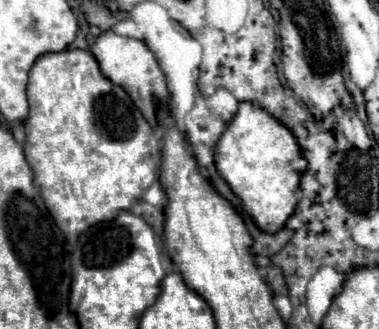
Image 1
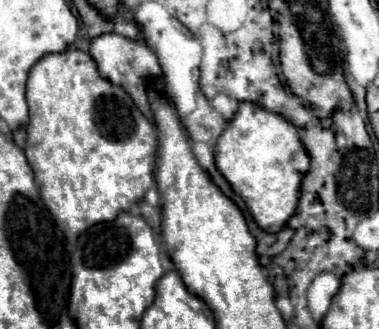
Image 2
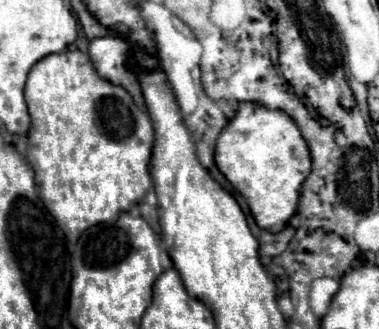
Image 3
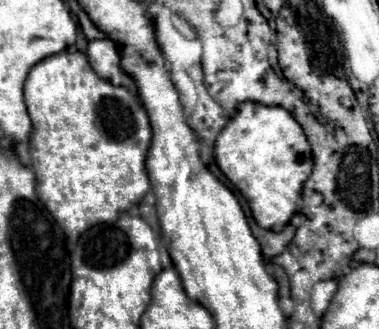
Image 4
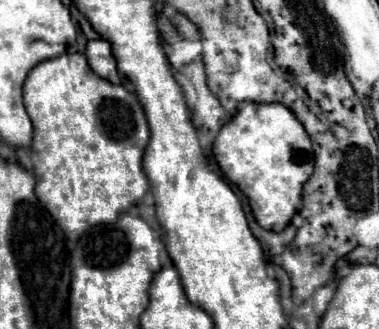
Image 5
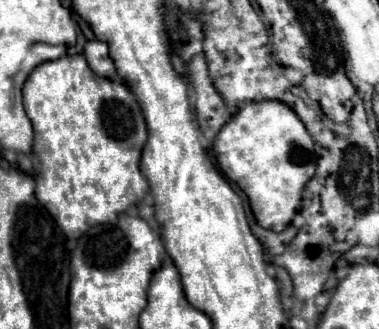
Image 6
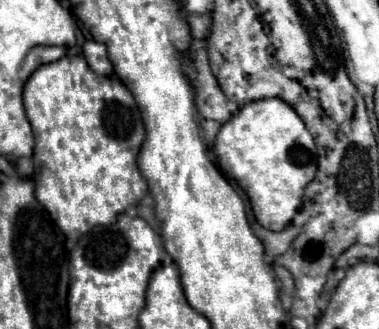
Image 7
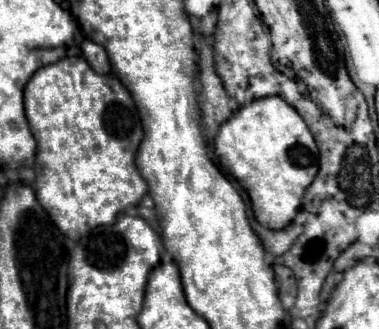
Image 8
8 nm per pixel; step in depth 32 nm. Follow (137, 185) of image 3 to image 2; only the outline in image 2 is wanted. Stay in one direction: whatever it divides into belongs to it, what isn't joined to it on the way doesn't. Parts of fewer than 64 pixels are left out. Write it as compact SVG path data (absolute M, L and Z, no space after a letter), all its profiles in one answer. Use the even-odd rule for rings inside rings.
M66 50L66 52L58 52L58 54L46 54L42 56L30 70L30 76L28 76L28 86L26 86L26 100L28 100L28 106L30 106L30 120L26 124L26 160L28 164L32 166L34 170L34 182L36 186L40 188L40 196L48 208L48 212L52 214L52 218L56 220L56 224L68 232L68 234L74 234L74 236L80 236L86 228L90 228L92 224L100 224L100 222L108 222L108 220L114 220L118 216L118 212L122 210L128 210L132 202L138 202L142 200L144 192L148 188L152 188L152 184L156 182L156 176L154 176L154 168L156 168L156 152L158 152L158 134L154 130L154 126L142 116L142 112L134 106L132 98L120 88L120 86L114 86L110 80L102 78L98 74L98 68L96 68L96 62L92 60L92 56L88 52L82 52L82 50Z

